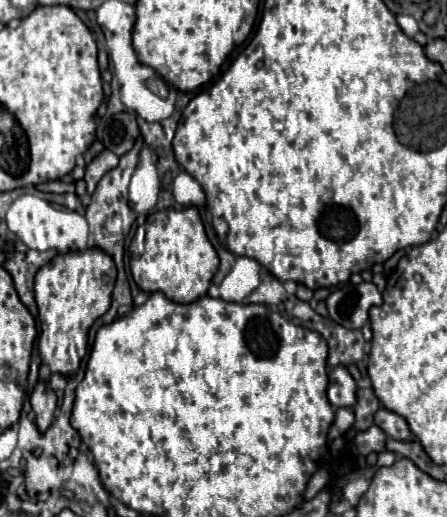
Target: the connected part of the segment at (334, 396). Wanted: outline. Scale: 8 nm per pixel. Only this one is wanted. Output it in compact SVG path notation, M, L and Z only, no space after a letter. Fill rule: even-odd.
M334 367L328 373L328 401L332 407L354 407L356 403L356 383L346 367Z

